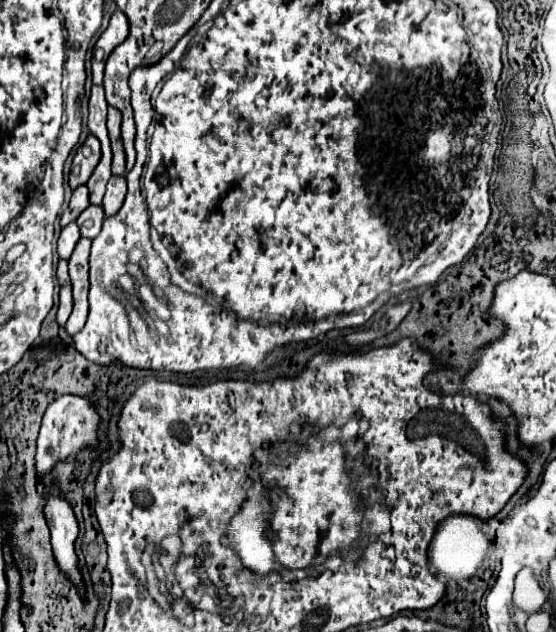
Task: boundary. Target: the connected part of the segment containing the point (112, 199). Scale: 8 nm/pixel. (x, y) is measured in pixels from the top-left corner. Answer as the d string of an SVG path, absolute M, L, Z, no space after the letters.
M113 175L111 181L107 183L107 193L103 197L105 215L115 215L121 209L123 201L125 201L125 193L127 193L127 181L125 181L125 177Z

